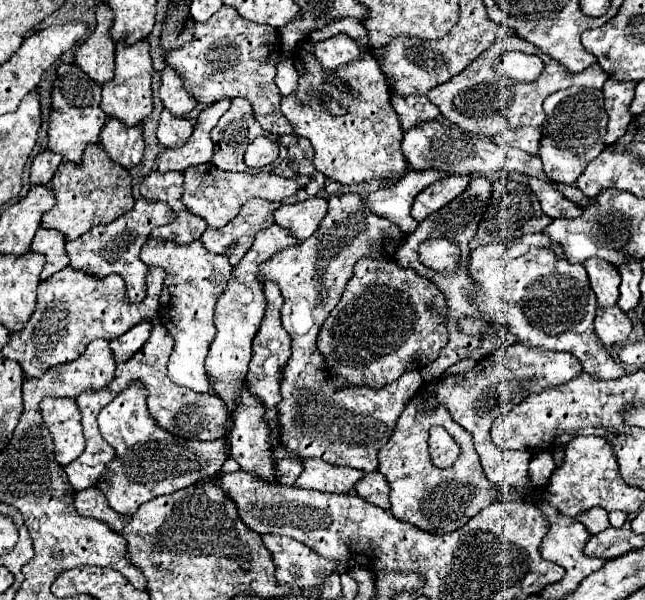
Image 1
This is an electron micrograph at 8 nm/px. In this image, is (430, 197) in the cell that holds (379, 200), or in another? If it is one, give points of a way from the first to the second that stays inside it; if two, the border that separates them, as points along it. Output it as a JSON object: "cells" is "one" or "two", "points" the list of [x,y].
{"cells":"two","points":[[418,223],[411,216],[411,210],[417,194],[433,184],[433,182],[438,182],[441,178],[446,178],[448,175]]}

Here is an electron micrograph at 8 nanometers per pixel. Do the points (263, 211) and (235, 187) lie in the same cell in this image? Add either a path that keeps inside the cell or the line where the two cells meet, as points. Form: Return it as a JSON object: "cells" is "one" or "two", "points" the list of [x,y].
{"cells":"two","points":[[208,227],[214,229],[223,228],[253,198],[283,203]]}

